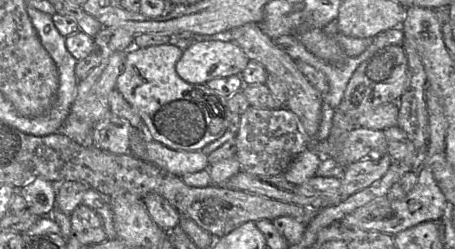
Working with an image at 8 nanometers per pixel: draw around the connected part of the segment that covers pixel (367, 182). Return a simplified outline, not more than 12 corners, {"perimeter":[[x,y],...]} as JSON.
{"perimeter":[[387,153],[347,166],[338,189],[345,200],[379,180],[392,164]]}

